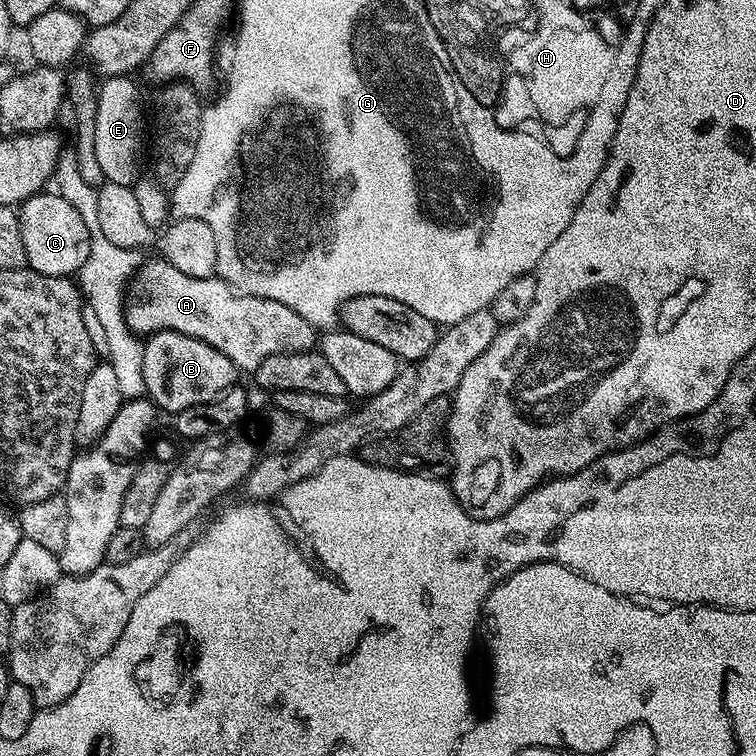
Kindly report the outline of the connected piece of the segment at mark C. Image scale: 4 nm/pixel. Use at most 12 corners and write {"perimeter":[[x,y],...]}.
{"perimeter":[[59,191],[19,205],[27,267],[79,273],[90,230]]}

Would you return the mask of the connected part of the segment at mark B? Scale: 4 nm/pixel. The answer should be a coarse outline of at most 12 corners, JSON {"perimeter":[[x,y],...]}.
{"perimeter":[[181,332],[143,341],[147,399],[169,414],[237,383],[222,350]]}

